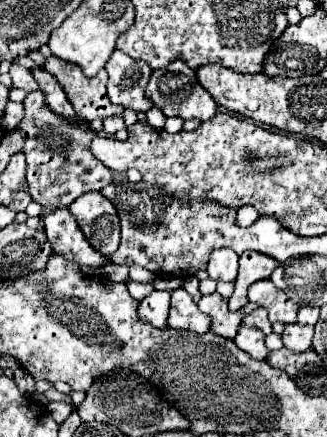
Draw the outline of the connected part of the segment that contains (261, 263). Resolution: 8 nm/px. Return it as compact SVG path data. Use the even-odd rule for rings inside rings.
M246 250L240 256L240 270L238 270L238 276L236 276L234 294L228 298L228 308L232 312L240 310L248 302L248 298L246 298L248 286L256 280L270 278L270 274L276 266L278 266L278 262L274 262L274 258L266 258L264 254L258 254L254 250Z

